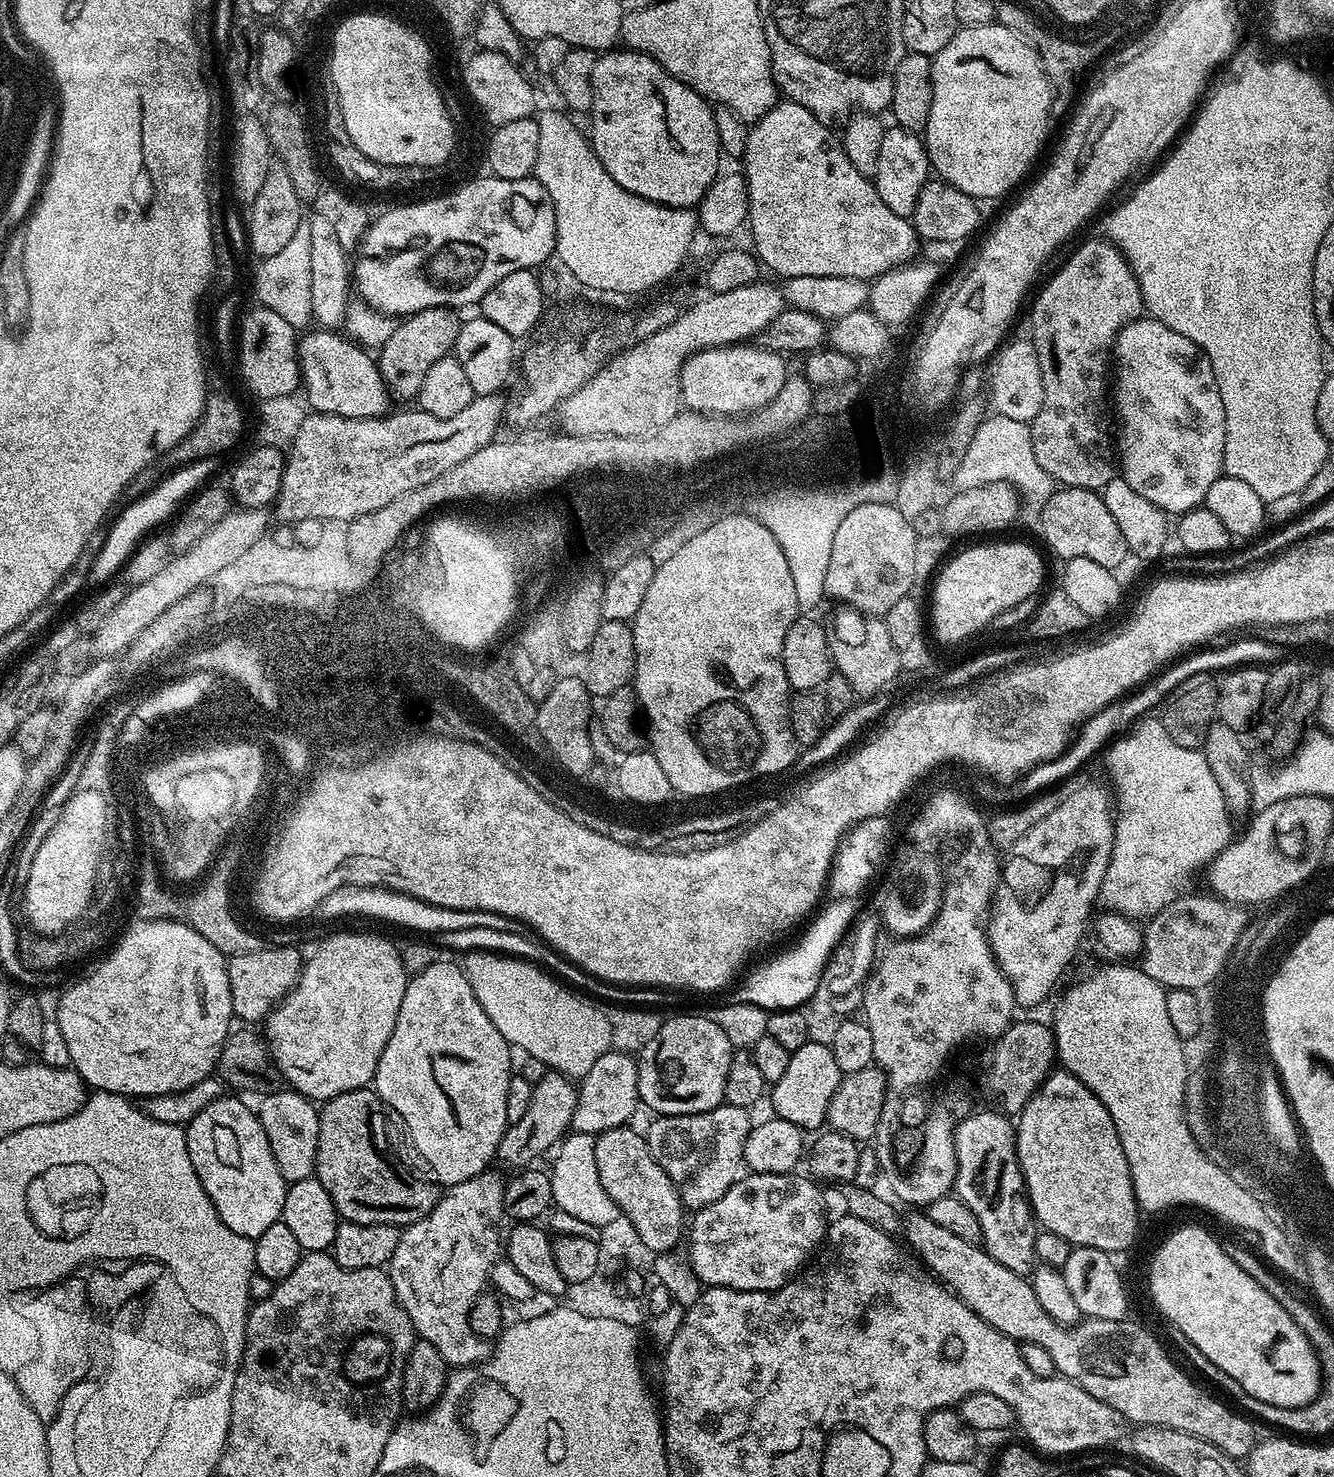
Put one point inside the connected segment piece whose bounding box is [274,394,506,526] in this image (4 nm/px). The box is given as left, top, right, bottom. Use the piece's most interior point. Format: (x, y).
(340, 468)

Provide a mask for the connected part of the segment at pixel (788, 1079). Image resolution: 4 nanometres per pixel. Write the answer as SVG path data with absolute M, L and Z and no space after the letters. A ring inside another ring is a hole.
M810 1042L802 1046L797 1052L792 1053L790 1066L786 1066L786 1074L770 1088L770 1100L772 1096L772 1108L779 1119L790 1122L802 1130L825 1127L828 1119L828 1107L838 1090L842 1079L842 1071L835 1054L827 1044Z

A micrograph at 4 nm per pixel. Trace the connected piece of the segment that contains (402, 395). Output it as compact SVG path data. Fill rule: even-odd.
M427 308L412 316L403 317L395 325L392 336L379 349L378 367L384 375L391 395L400 400L419 397L424 372L434 366L444 356L449 355L456 347L460 333L462 316L459 311L450 308Z

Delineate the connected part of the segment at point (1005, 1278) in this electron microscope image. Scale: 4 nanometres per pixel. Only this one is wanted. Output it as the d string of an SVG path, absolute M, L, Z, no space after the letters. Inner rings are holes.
M918 1210L913 1212L916 1212L913 1214L913 1216L907 1217L907 1215L905 1215L903 1217L902 1235L904 1234L905 1238L908 1239L910 1243L912 1243L913 1250L916 1251L922 1259L924 1259L925 1266L923 1265L923 1267L927 1269L929 1273L932 1273L935 1277L938 1277L941 1281L943 1281L947 1287L951 1288L952 1291L955 1292L957 1296L959 1296L962 1302L966 1302L966 1306L970 1306L970 1310L974 1310L974 1314L978 1314L990 1326L997 1328L1003 1336L1009 1336L1011 1340L1017 1342L1028 1341L1030 1343L1037 1343L1038 1346L1045 1347L1046 1350L1050 1352L1050 1357L1054 1360L1054 1366L1056 1367L1056 1371L1059 1373L1059 1375L1066 1376L1068 1379L1076 1381L1077 1384L1081 1384L1082 1387L1085 1388L1085 1390L1087 1390L1090 1394L1094 1394L1094 1398L1098 1398L1098 1402L1106 1402L1106 1406L1113 1408L1115 1412L1117 1412L1118 1415L1125 1421L1133 1420L1133 1425L1155 1426L1158 1428L1173 1428L1174 1430L1182 1430L1186 1434L1197 1436L1206 1442L1210 1442L1214 1446L1218 1446L1218 1450L1222 1450L1226 1455L1233 1458L1247 1457L1248 1453L1252 1451L1252 1445L1257 1443L1258 1440L1258 1435L1256 1436L1255 1430L1252 1429L1252 1424L1250 1422L1252 1420L1249 1419L1247 1415L1241 1414L1242 1416L1239 1416L1238 1413L1231 1412L1231 1410L1228 1409L1222 1401L1215 1400L1215 1398L1212 1396L1207 1396L1207 1394L1204 1393L1203 1390L1200 1389L1199 1386L1196 1385L1195 1382L1192 1381L1191 1378L1188 1377L1187 1374L1184 1373L1183 1370L1180 1369L1179 1366L1176 1365L1166 1353L1164 1353L1163 1346L1160 1345L1159 1342L1147 1332L1146 1329L1139 1328L1139 1326L1136 1324L1128 1324L1129 1321L1127 1319L1094 1320L1091 1318L1084 1318L1081 1319L1079 1323L1071 1326L1057 1324L1051 1319L1051 1317L1047 1315L1047 1313L1044 1312L1042 1306L1038 1302L1038 1298L1035 1296L1033 1285L1029 1283L1025 1277L1018 1275L1014 1270L1006 1270L1006 1266L1002 1266L998 1262L994 1262L994 1258L990 1258L990 1254L984 1251L983 1247L981 1247L979 1243L971 1244L970 1242L966 1242L962 1238L958 1238L958 1234L950 1234L950 1230L942 1230L942 1226L935 1224L927 1214L923 1214Z

